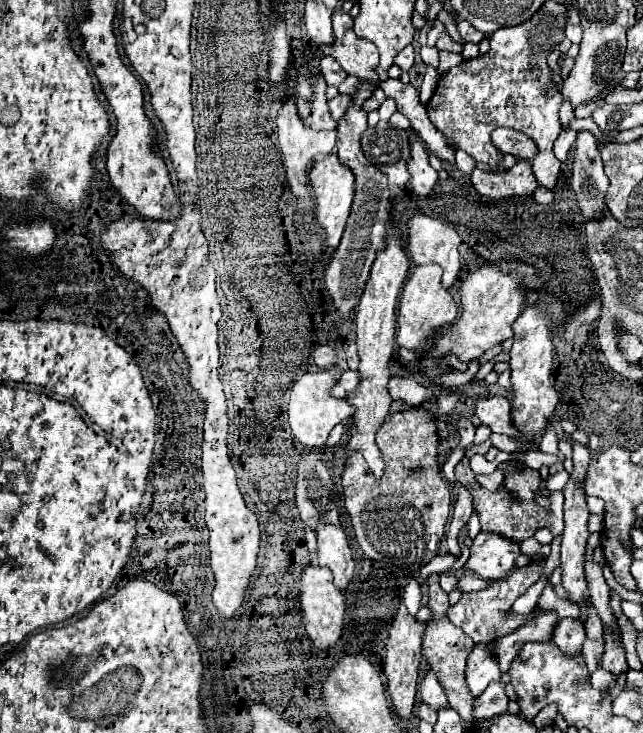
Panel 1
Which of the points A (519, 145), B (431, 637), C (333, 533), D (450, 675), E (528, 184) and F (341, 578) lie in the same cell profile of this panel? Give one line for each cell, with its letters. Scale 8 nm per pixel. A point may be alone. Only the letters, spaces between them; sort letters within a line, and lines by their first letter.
A
B D
C F
E

